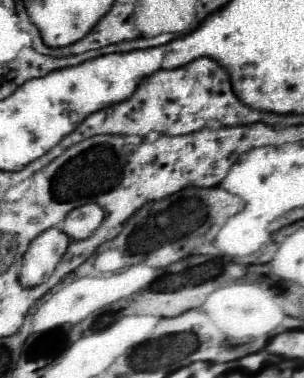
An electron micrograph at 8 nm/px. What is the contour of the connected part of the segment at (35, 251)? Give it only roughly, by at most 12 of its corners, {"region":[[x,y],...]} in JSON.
{"region":[[57,227],[35,237],[23,257],[21,285],[53,273],[71,237]]}

